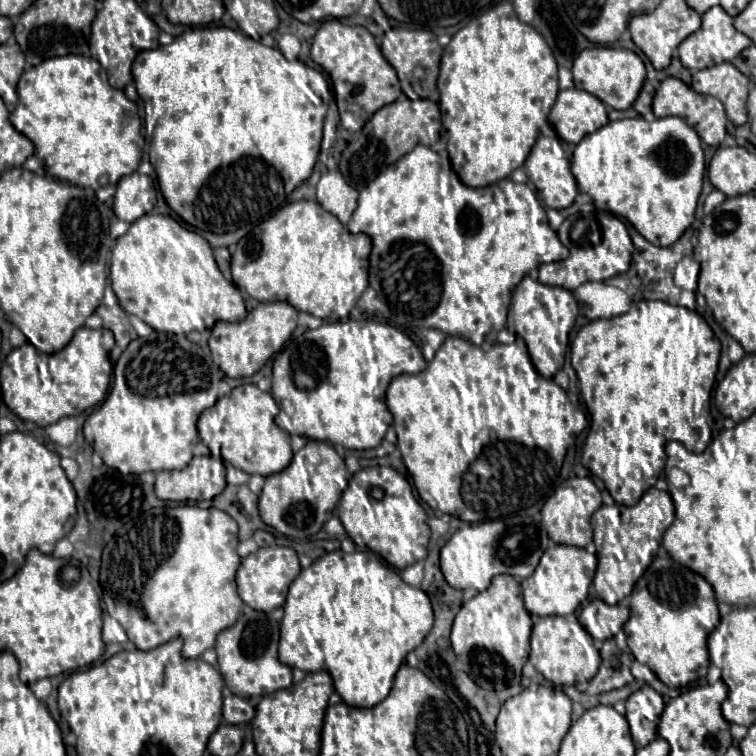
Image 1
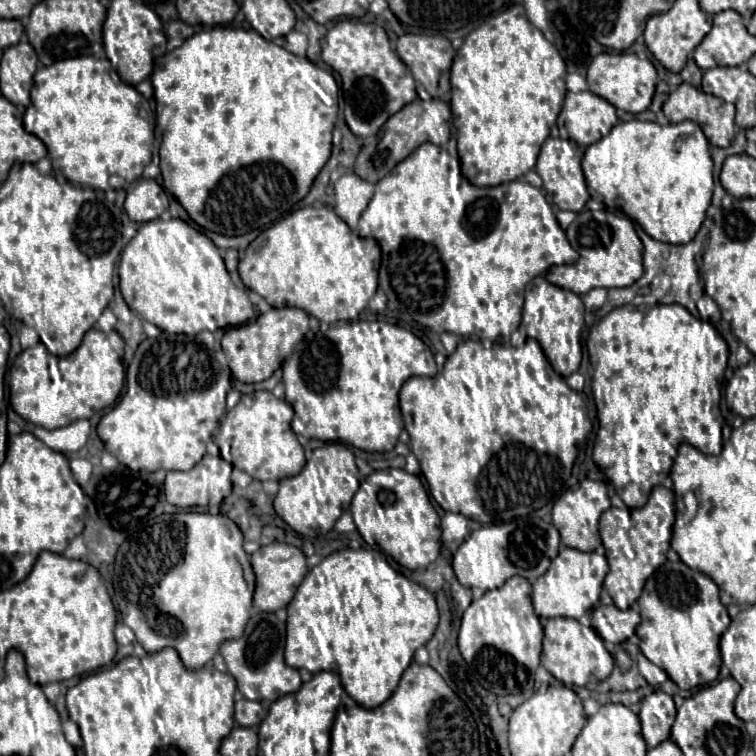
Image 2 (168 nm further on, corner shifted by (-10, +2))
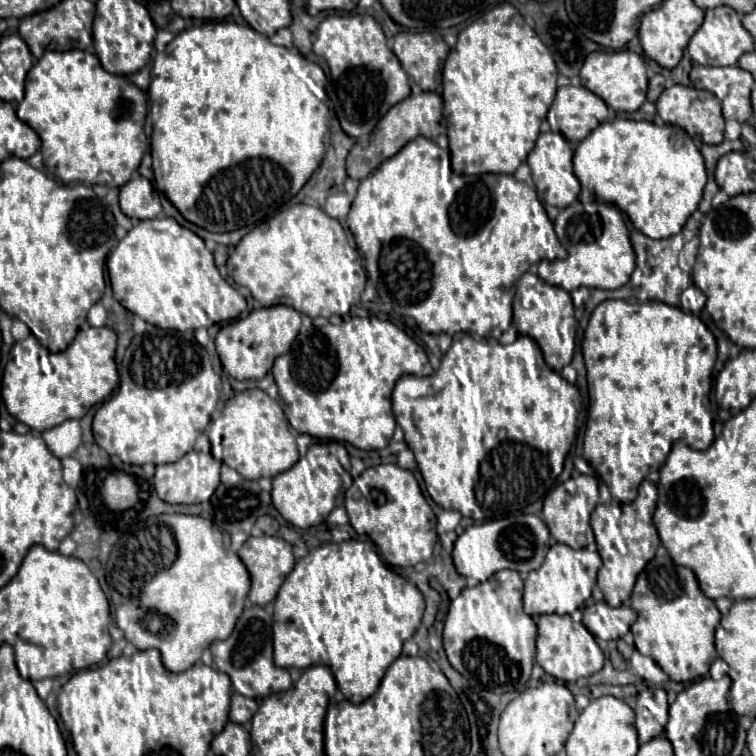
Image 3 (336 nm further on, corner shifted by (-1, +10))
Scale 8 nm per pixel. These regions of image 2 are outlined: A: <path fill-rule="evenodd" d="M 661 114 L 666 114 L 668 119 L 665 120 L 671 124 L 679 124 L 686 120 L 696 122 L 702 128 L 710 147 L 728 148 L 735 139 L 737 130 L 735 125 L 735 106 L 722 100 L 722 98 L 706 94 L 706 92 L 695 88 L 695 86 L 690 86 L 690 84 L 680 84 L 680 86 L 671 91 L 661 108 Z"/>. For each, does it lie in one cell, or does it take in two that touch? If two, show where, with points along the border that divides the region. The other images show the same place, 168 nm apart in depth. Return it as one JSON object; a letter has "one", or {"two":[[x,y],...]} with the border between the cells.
{"A":"one"}

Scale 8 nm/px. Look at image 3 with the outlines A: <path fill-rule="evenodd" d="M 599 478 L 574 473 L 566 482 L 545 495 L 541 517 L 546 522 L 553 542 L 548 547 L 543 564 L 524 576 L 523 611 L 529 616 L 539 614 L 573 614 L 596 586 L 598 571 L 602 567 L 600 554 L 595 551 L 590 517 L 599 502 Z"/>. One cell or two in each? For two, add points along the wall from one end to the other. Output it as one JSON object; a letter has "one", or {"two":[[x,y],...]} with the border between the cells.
{"A":{"two":[[553,542],[566,543],[573,548],[591,547],[593,549]]}}

